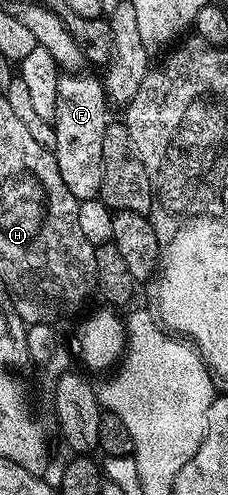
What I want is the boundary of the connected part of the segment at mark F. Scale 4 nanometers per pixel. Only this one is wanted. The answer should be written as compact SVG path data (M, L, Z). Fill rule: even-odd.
M67 73L59 77L57 83L57 101L55 107L55 148L57 171L65 179L65 187L73 191L76 199L89 201L98 198L101 187L101 143L105 143L105 127L109 102L107 91L98 76L90 77L87 73Z

